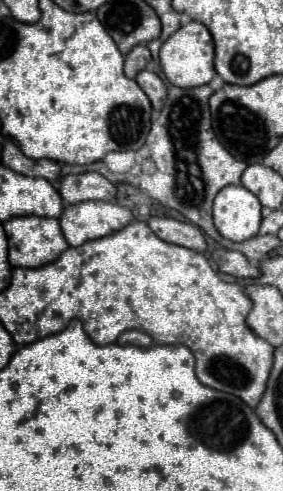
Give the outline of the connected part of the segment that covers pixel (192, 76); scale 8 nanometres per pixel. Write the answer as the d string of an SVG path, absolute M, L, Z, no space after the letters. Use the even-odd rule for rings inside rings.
M188 22L186 26L180 26L160 48L160 66L164 76L170 84L178 88L194 88L208 84L214 76L214 42L208 32L208 28L200 22Z

